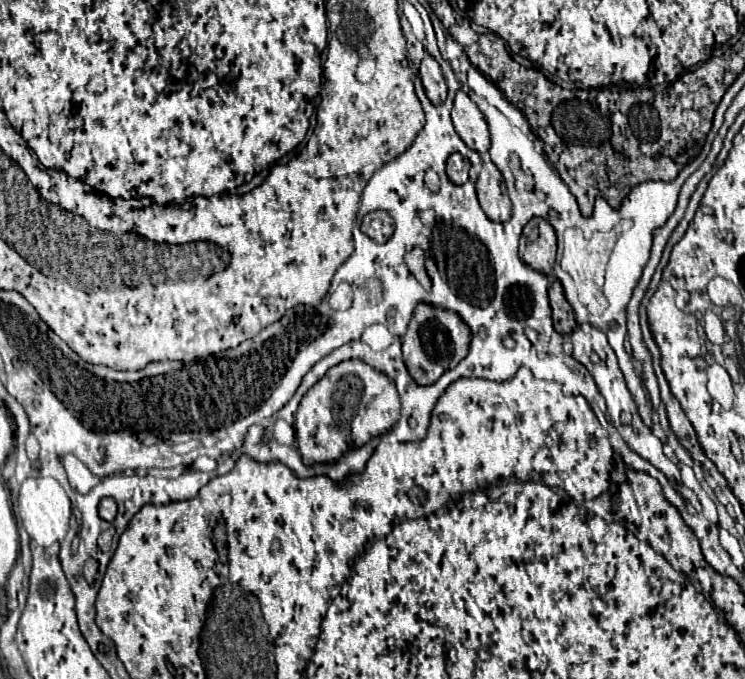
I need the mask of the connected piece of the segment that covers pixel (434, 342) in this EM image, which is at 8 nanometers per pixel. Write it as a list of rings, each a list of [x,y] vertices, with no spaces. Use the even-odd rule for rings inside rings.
[[[420,302],[414,308],[414,316],[408,324],[406,334],[402,336],[402,354],[404,362],[418,384],[432,384],[436,382],[446,370],[452,370],[460,360],[466,358],[470,348],[470,328],[466,322],[452,310],[444,310],[434,304]]]

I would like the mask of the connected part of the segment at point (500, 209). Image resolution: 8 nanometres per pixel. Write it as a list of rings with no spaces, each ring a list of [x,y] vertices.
[[[486,160],[482,164],[482,172],[476,180],[476,192],[478,192],[478,202],[490,220],[504,222],[510,218],[512,204],[504,190],[504,178],[494,162]]]

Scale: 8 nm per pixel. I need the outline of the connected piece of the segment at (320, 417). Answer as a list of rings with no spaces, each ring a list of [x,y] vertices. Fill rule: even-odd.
[[[358,358],[336,364],[300,400],[294,430],[302,460],[306,464],[338,460],[344,450],[362,446],[372,436],[390,430],[390,426],[398,420],[398,410],[398,390],[386,374],[374,370]]]

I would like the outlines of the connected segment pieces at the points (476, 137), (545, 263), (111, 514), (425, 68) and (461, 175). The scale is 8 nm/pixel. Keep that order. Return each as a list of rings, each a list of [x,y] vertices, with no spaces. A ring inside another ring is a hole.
[[[462,90],[456,92],[454,108],[452,108],[452,122],[460,138],[466,146],[472,150],[486,154],[490,148],[490,136],[488,136],[488,124],[484,114],[478,110],[478,106],[470,100],[470,96]]]
[[[532,218],[520,236],[520,258],[538,272],[550,274],[556,260],[556,234],[546,218]]]
[[[102,498],[100,504],[98,504],[98,516],[106,522],[112,522],[116,518],[116,512],[118,512],[118,506],[112,498]]]
[[[426,56],[420,66],[420,78],[426,90],[426,96],[432,104],[442,104],[446,100],[446,82],[440,72],[438,62],[432,56]]]
[[[450,154],[446,160],[446,174],[454,184],[464,184],[468,180],[468,162],[462,158],[462,154]]]

